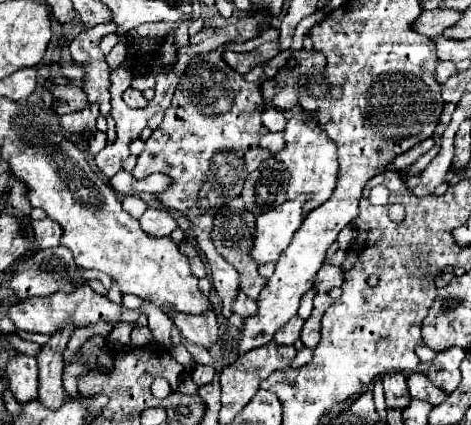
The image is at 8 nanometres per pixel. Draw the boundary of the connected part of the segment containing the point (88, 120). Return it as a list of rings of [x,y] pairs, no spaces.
[[[89,104],[83,110],[71,112],[71,114],[63,114],[61,126],[71,130],[71,132],[79,132],[79,130],[95,130],[95,120],[99,116],[99,106],[97,104]]]

